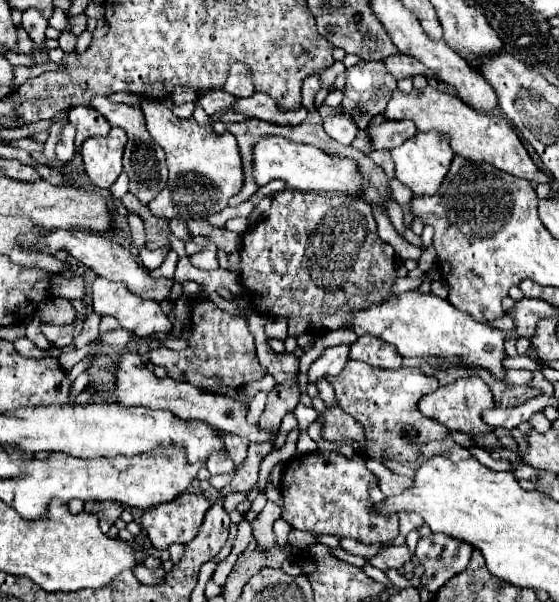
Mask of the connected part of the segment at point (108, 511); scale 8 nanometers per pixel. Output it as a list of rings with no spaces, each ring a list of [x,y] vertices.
[[[84,503],[84,511],[94,513],[100,519],[100,529],[104,533],[108,533],[108,529],[120,517],[122,505],[118,505],[118,503]]]

